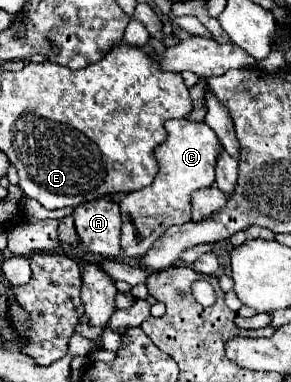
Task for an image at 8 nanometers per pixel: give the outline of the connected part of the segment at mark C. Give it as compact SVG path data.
M167 120L165 124L167 140L155 148L155 160L159 172L153 184L125 194L119 202L121 208L121 248L123 256L139 260L153 242L167 232L173 224L185 224L191 220L191 194L199 188L211 186L215 182L215 162L219 156L219 138L205 122L189 120Z

